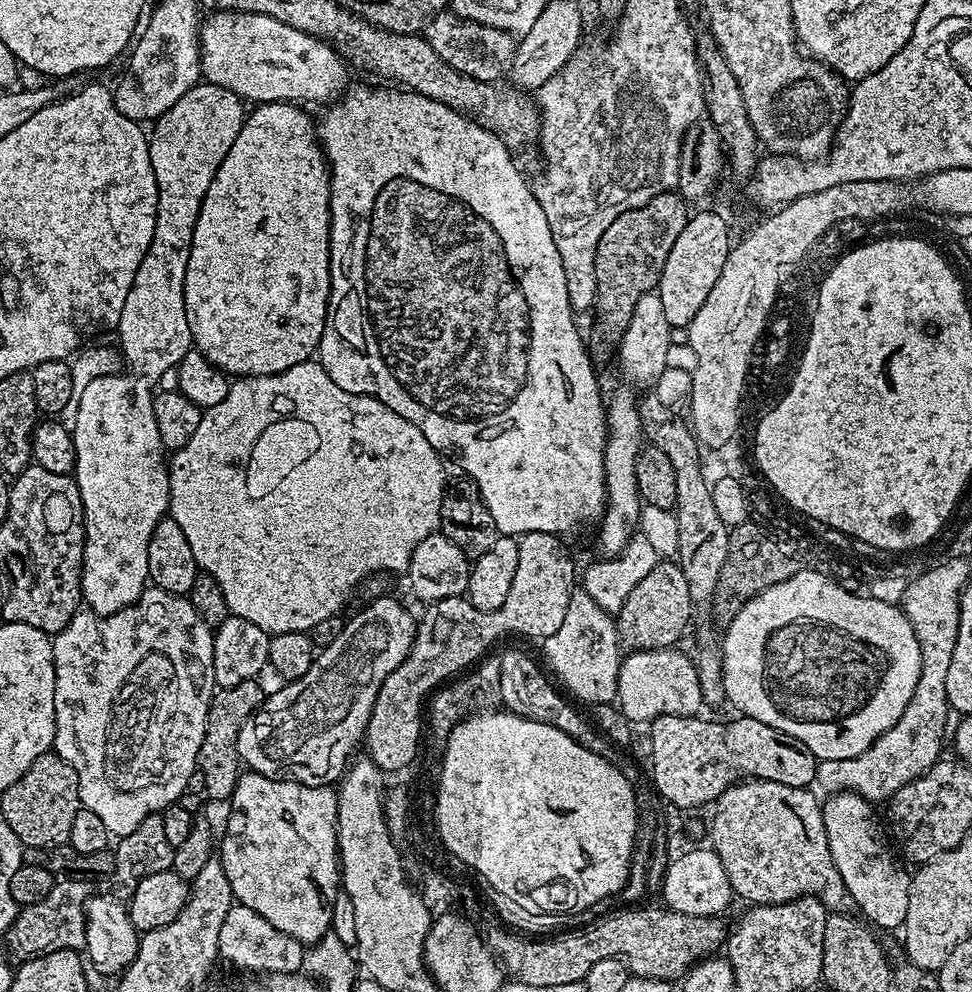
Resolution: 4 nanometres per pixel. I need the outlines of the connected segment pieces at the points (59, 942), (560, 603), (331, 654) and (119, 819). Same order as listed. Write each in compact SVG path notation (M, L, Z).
M64 878L53 883L50 894L42 898L42 902L25 904L17 911L16 921L10 926L6 943L7 955L13 961L23 962L38 956L50 954L52 951L64 949L80 950L84 947L84 905L87 904L90 889L80 878Z
M530 531L517 539L518 567L513 585L502 604L504 636L518 633L543 640L559 629L568 610L568 602L575 587L574 562L565 552L559 535L553 532Z
M380 596L357 616L349 615L338 638L323 645L298 678L289 679L292 681L285 688L278 689L269 700L267 697L242 726L236 747L241 761L251 771L261 772L264 776L280 778L287 774L306 786L335 785L341 779L356 743L359 745L365 739L367 722L378 698L379 687L386 681L386 676L398 669L407 658L417 621L417 617L412 617L392 596Z
M155 586L145 587L144 592L130 606L126 606L122 610L118 610L109 616L97 616L88 610L77 612L76 617L66 625L66 627L55 633L52 641L53 646L53 670L54 678L54 710L56 711L56 738L54 751L57 752L65 762L74 770L74 774L78 774L78 790L80 791L80 803L83 807L94 810L94 814L98 814L98 818L102 818L102 823L106 825L106 830L113 837L119 838L130 834L134 830L138 830L138 822L142 822L148 816L154 816L163 813L165 808L177 803L181 799L180 795L188 788L188 783L195 777L198 772L198 757L202 750L202 738L206 738L206 722L208 721L208 706L212 702L212 697L217 691L216 680L214 679L214 642L212 641L214 632L209 628L206 622L199 617L198 611L194 610L194 606L188 598L175 592L167 592Z

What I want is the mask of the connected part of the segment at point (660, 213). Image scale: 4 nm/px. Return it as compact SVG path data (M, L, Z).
M679 191L659 192L650 202L638 206L634 210L626 210L626 214L618 214L610 226L606 226L606 234L598 238L598 250L594 254L594 282L596 283L596 302L594 313L596 321L592 324L592 333L587 333L586 347L589 356L597 365L603 366L608 359L613 359L620 340L626 334L626 326L630 326L630 318L634 314L634 306L642 294L653 291L660 283L660 275L666 266L666 258L670 258L670 249L678 242L678 234L686 226L690 215L690 205Z

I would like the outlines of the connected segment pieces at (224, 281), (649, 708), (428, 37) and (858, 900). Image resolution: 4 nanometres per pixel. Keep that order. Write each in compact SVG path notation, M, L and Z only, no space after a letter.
M281 102L262 104L253 107L247 113L242 130L238 130L238 138L234 138L234 146L230 146L230 154L226 154L222 166L218 166L218 174L214 174L214 182L210 182L210 190L206 190L198 214L198 222L194 226L194 238L190 246L190 258L186 266L184 283L186 322L190 326L195 351L200 352L213 366L221 368L232 378L273 376L282 370L290 370L290 366L298 366L302 362L313 359L317 355L322 330L326 326L328 294L332 289L328 250L330 236L328 162L324 158L324 149L320 147L314 120L311 120L300 108L303 107L292 102Z
M676 646L632 650L621 659L616 699L629 722L651 722L657 716L694 716L705 707L693 657L680 650Z
M451 10L431 16L424 24L422 35L430 50L434 50L434 54L438 54L438 58L442 58L446 66L484 83L499 81L500 75L509 71L516 54L517 41L513 33L473 20L464 20Z
M837 792L829 795L823 801L824 821L826 822L826 834L830 842L830 854L834 866L838 866L838 874L842 874L842 882L846 886L852 903L858 909L859 915L863 917L869 925L880 928L899 929L906 918L906 906L910 906L910 886L912 877L909 869L904 869L896 861L897 853L888 849L888 844L884 841L886 832L880 829L880 820L876 817L873 801L863 800L857 792Z

